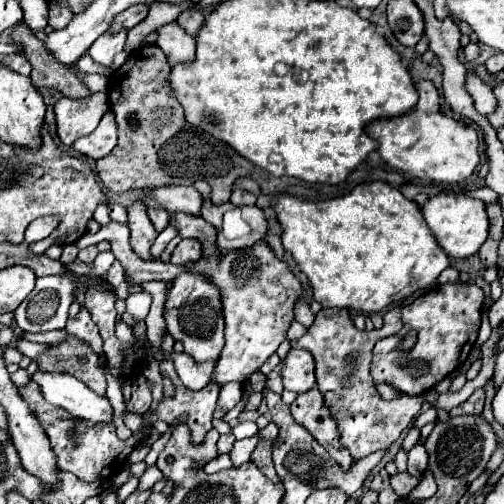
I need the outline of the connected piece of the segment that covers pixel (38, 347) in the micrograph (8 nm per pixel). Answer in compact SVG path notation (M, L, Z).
M16 340L16 348L28 358L36 358L44 352L42 344L34 344L34 342L28 342L28 340Z

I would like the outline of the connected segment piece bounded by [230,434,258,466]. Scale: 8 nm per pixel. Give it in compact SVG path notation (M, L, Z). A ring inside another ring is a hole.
M258 434L252 436L252 438L236 440L236 444L234 444L232 452L230 452L234 466L242 466L242 464L250 462L250 454L252 454L252 450L256 448L256 444L258 444Z

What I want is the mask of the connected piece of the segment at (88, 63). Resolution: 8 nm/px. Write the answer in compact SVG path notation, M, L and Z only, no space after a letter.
M84 54L84 56L76 62L76 68L78 68L78 72L82 72L82 74L94 74L94 72L100 72L98 64L92 62L92 58L90 58L88 54Z

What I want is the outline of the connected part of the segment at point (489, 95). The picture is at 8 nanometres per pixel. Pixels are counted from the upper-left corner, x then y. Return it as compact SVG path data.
M468 74L468 78L466 78L466 88L468 88L470 96L474 98L474 106L476 106L476 110L478 110L480 114L486 116L486 114L492 114L492 112L496 110L498 100L496 100L492 88L486 86L478 76Z

